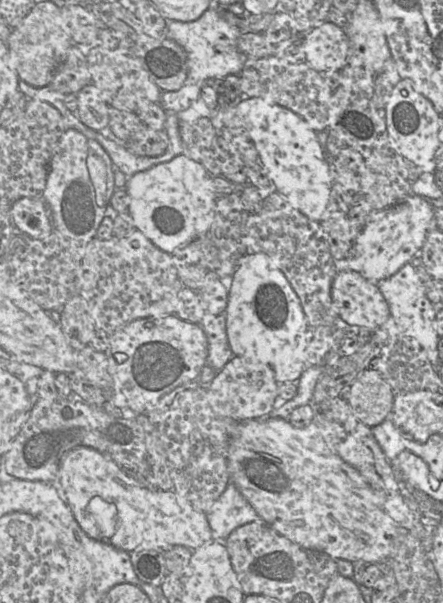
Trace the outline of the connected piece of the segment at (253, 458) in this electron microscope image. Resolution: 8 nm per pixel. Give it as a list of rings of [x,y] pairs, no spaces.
[[[269,416],[238,424],[238,431],[235,433],[235,437],[232,438],[228,451],[228,472],[230,483],[238,488],[244,498],[256,510],[261,520],[304,549],[325,553],[333,559],[343,559],[351,562],[364,561],[365,563],[377,563],[388,558],[393,551],[394,541],[398,537],[398,527],[380,508],[379,498],[372,494],[368,484],[339,457],[330,444],[326,443],[320,428],[313,421],[304,428],[296,428],[287,419]]]

